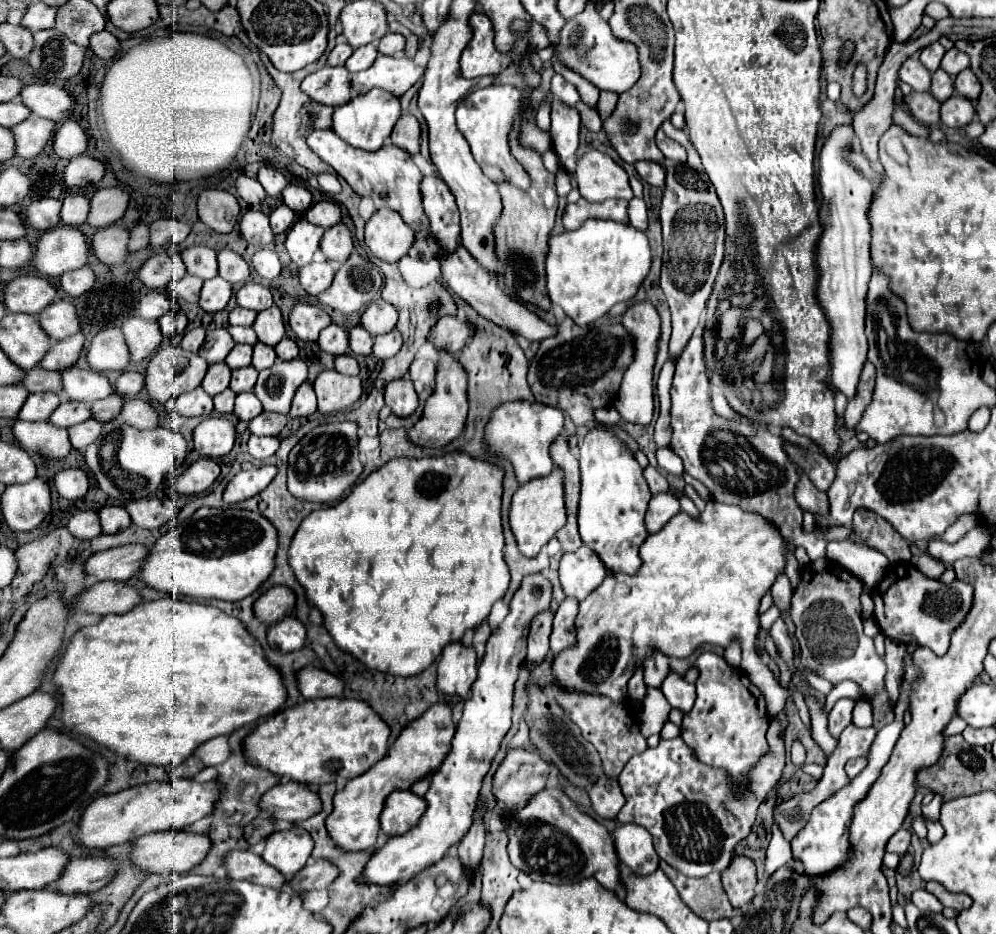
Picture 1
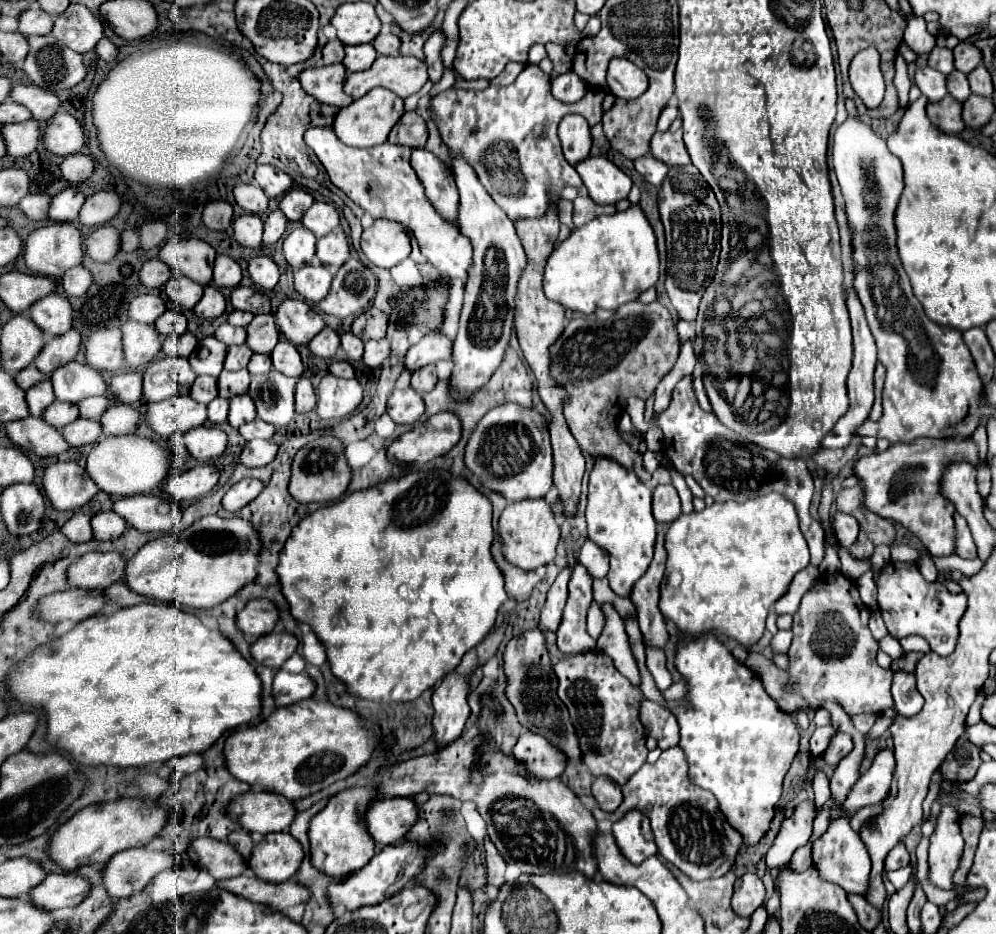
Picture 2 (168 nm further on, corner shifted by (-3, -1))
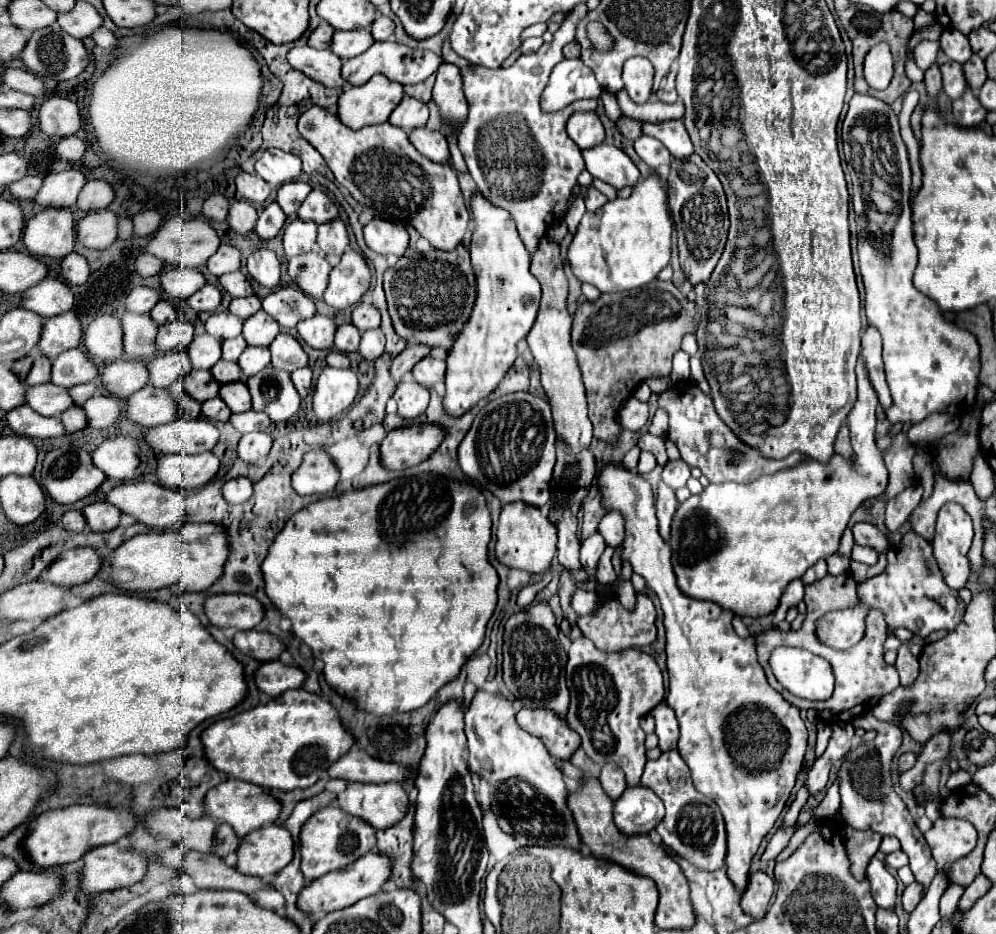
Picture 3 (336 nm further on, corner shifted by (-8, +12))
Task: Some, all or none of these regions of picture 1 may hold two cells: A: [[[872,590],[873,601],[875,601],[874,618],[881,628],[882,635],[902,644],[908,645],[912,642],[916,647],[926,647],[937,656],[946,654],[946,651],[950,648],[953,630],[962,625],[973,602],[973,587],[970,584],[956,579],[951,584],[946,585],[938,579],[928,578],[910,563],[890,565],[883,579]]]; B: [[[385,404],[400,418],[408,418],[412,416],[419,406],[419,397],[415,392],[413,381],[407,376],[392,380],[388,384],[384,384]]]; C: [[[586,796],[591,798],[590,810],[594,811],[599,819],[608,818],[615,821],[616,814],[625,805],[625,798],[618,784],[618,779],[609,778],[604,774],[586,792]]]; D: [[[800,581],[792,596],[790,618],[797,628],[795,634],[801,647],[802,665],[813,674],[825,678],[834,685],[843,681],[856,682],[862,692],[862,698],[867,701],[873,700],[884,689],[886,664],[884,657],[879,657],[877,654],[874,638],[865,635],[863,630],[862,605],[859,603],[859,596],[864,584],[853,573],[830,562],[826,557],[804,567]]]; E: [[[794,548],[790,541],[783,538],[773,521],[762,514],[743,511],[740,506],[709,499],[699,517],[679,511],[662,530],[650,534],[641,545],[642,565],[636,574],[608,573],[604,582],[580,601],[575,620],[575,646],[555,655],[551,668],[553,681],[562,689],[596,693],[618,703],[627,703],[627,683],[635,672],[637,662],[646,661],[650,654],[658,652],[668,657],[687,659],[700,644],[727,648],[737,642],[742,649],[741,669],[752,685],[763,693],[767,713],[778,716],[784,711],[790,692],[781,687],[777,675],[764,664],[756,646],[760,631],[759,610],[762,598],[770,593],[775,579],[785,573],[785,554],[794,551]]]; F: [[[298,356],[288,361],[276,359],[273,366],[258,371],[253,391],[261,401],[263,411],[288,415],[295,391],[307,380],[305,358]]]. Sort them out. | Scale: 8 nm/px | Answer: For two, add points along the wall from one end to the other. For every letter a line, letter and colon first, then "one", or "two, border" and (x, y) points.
A: one
B: one
C: one
D: one
E: one
F: one

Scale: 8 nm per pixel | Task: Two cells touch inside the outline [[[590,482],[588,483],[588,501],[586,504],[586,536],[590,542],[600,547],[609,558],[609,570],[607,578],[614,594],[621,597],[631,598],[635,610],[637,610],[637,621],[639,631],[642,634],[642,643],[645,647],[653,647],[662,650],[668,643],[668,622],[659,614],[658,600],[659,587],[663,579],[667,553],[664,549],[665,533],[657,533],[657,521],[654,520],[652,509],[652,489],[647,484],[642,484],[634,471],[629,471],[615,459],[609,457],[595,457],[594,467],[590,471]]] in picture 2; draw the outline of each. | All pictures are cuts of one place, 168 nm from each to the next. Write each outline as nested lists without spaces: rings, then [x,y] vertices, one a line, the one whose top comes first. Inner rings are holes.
[[[595,457],[590,471],[586,504],[586,536],[609,558],[607,578],[614,594],[631,598],[637,581],[646,574],[654,558],[657,543],[657,521],[652,509],[652,489],[642,484],[634,471],[629,471],[615,459]]]
[[[665,533],[657,534],[654,558],[651,560],[646,574],[637,581],[632,590],[631,602],[637,610],[639,631],[645,647],[662,650],[668,643],[668,622],[659,614],[659,587],[663,579],[667,553],[664,549]]]

